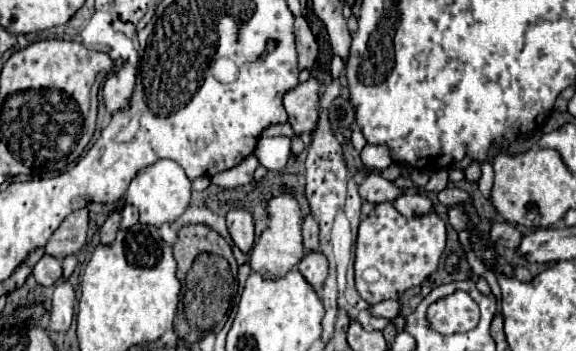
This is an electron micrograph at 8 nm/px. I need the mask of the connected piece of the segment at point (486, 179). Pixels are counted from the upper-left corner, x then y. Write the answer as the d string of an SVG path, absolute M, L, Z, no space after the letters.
M489 159L483 161L481 169L483 169L483 175L479 179L479 189L489 199L489 189L491 189L491 183L493 183L493 167L491 167L491 161Z

